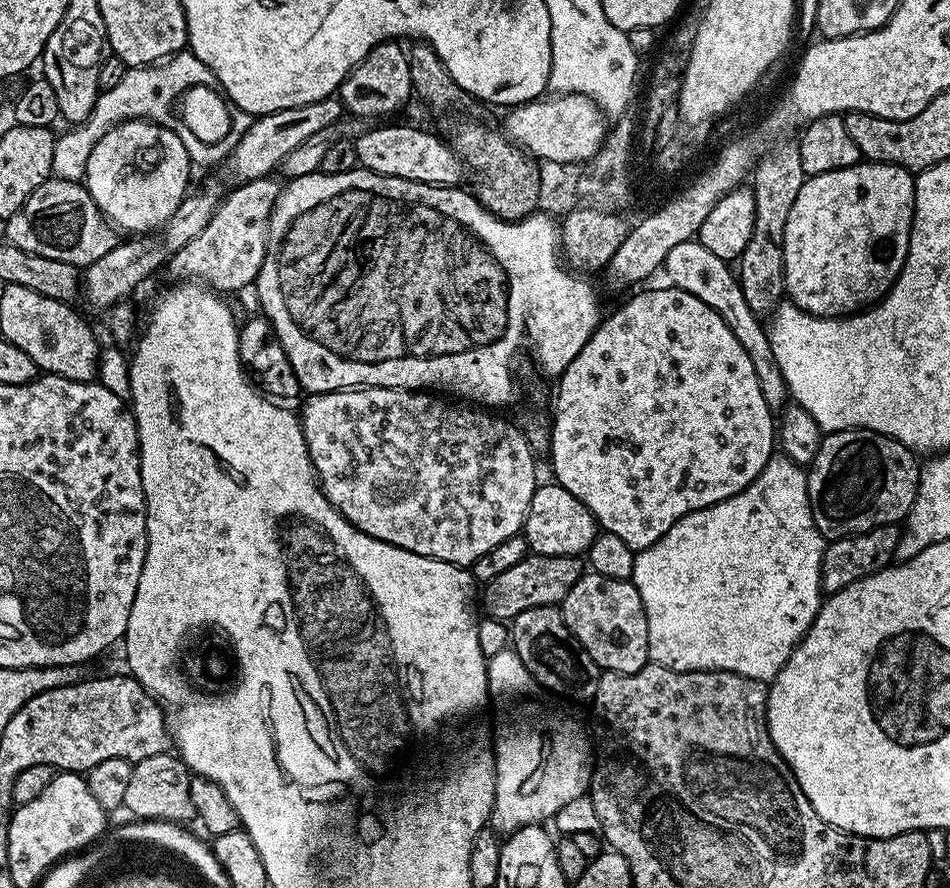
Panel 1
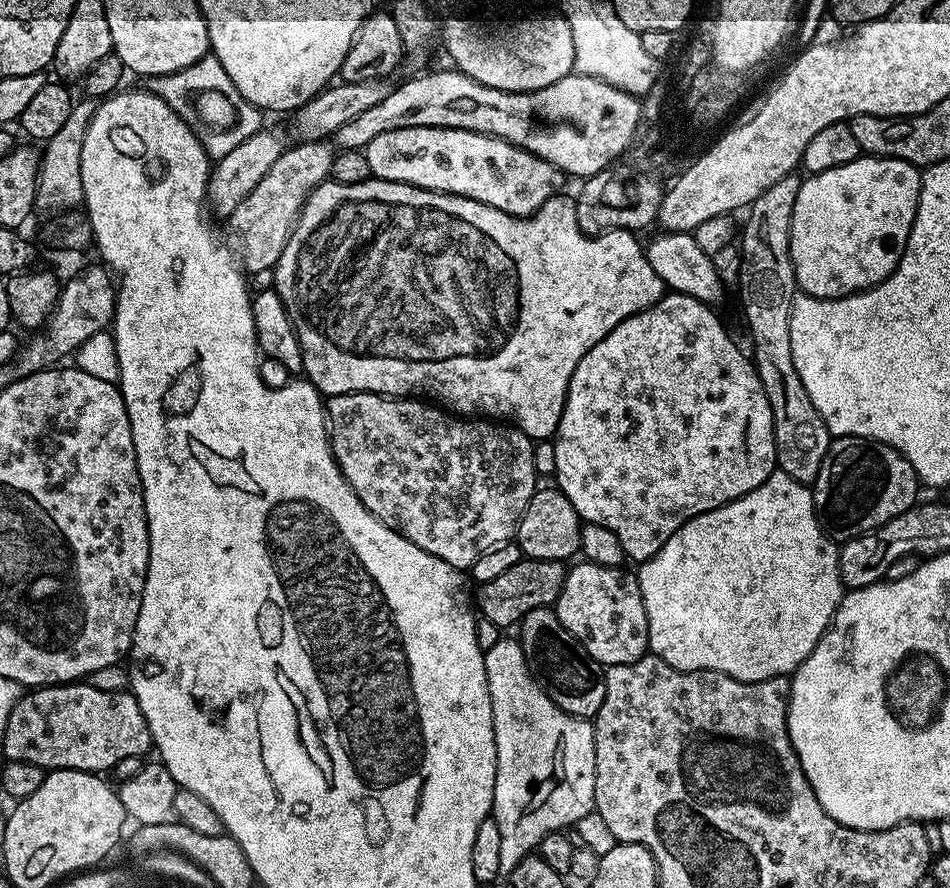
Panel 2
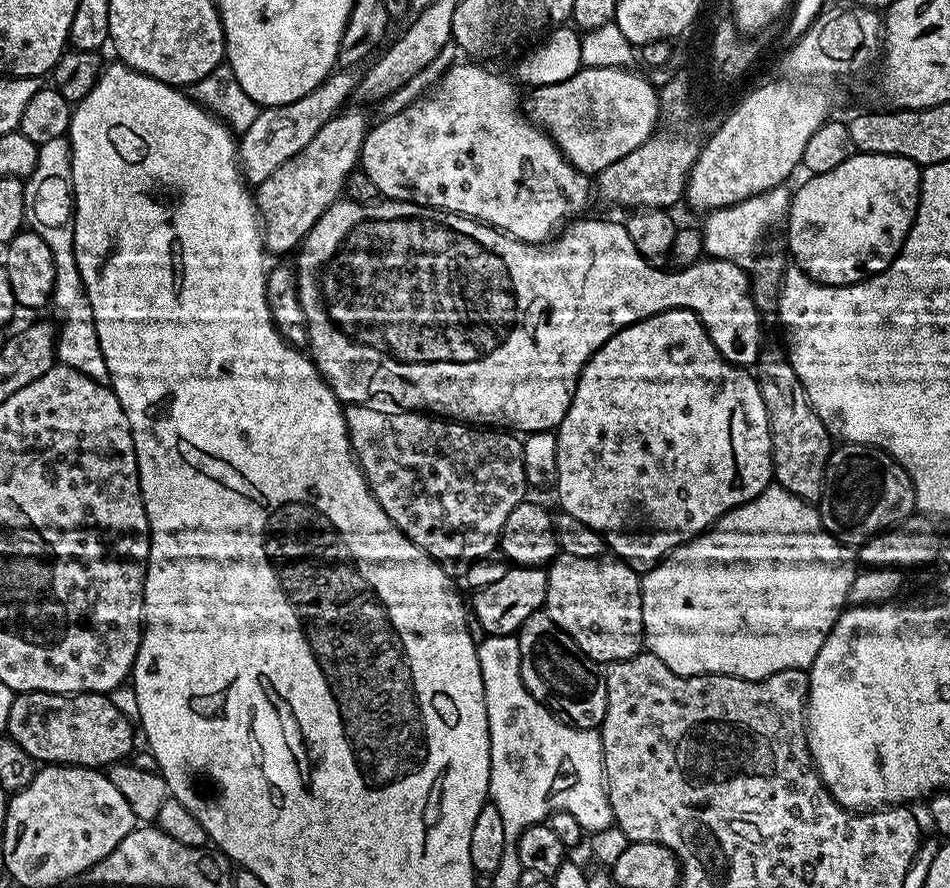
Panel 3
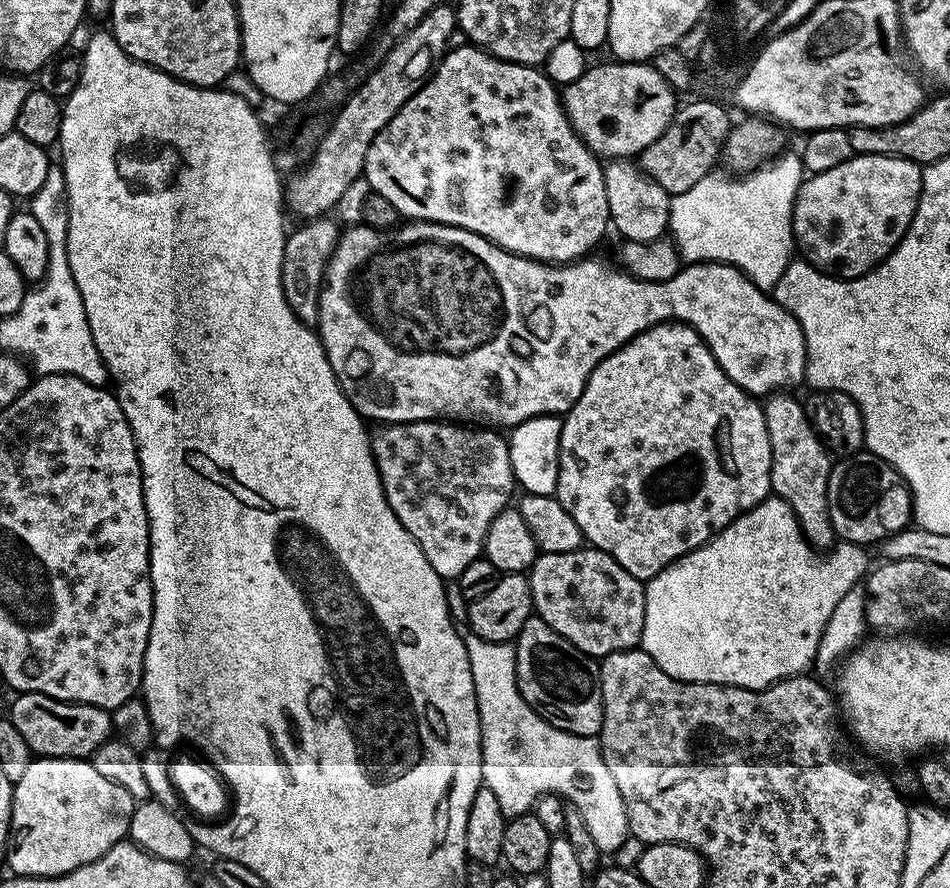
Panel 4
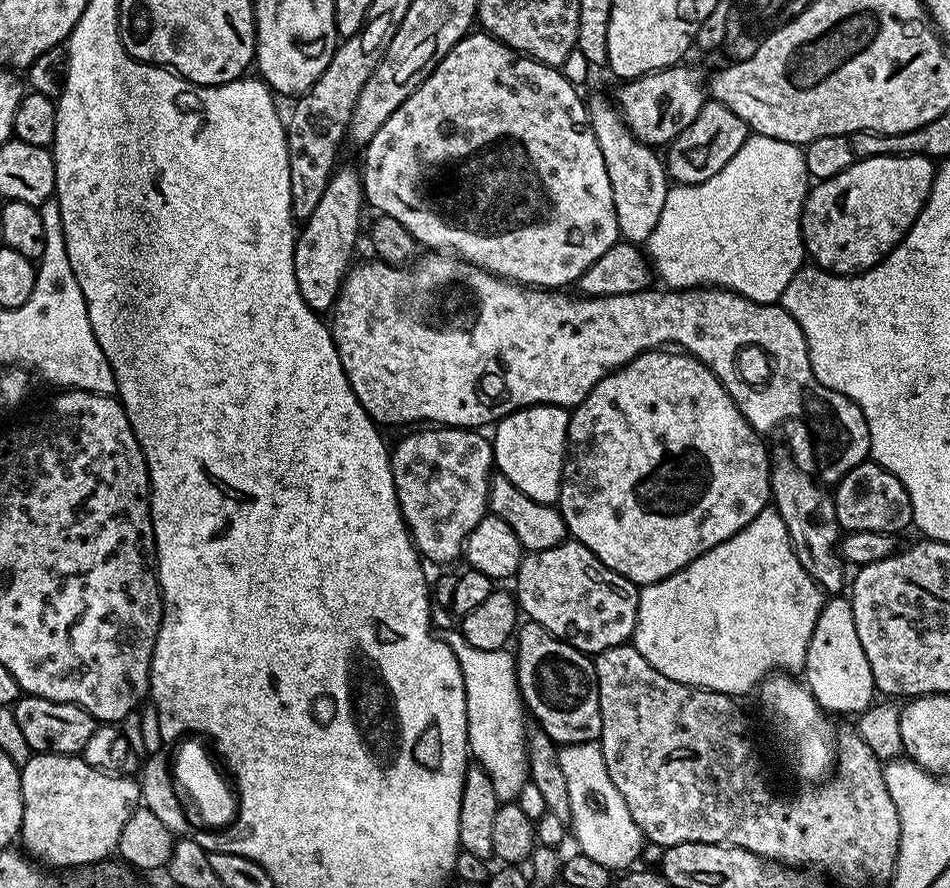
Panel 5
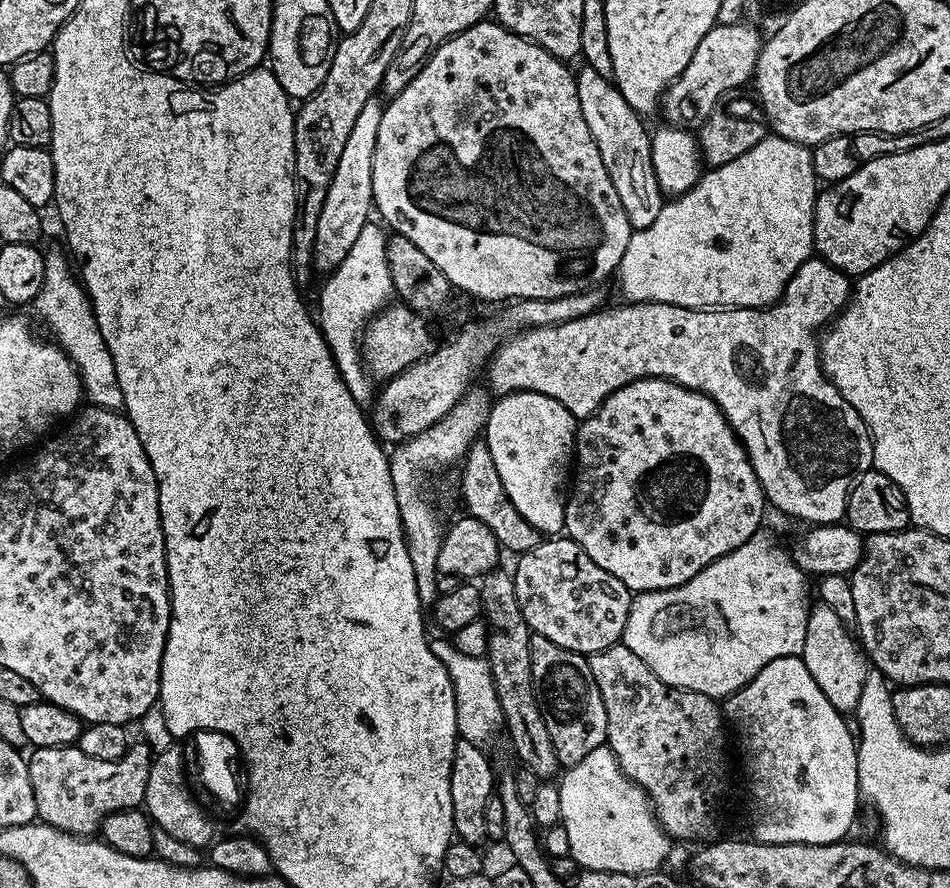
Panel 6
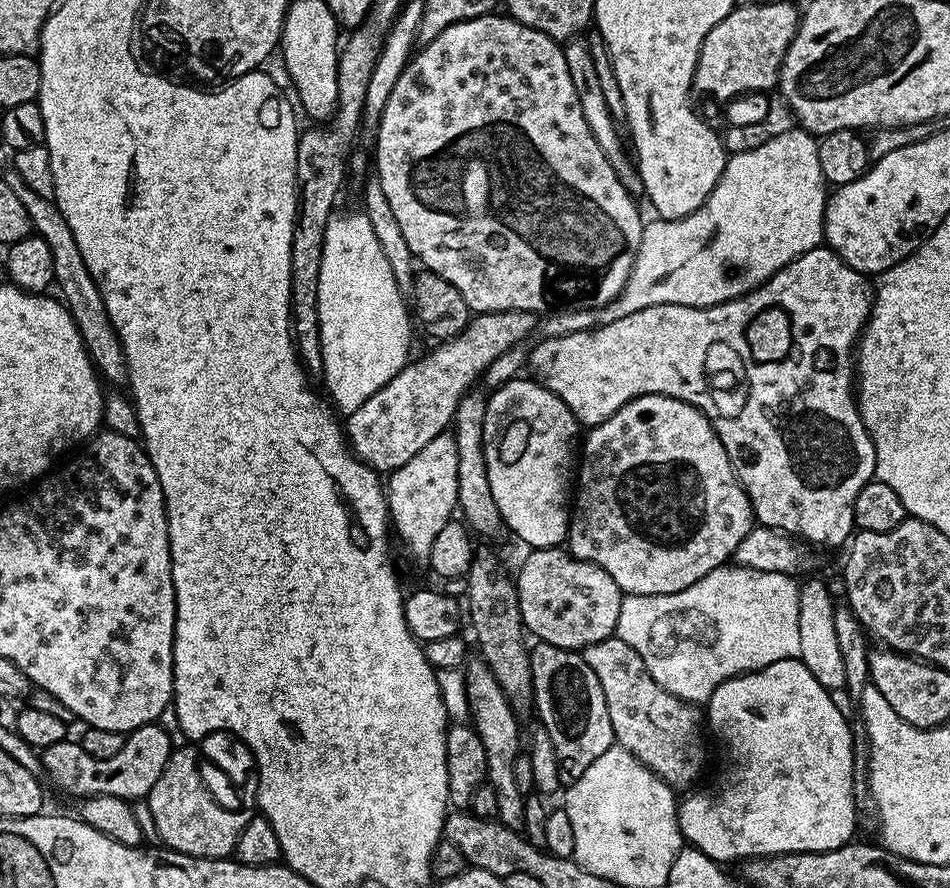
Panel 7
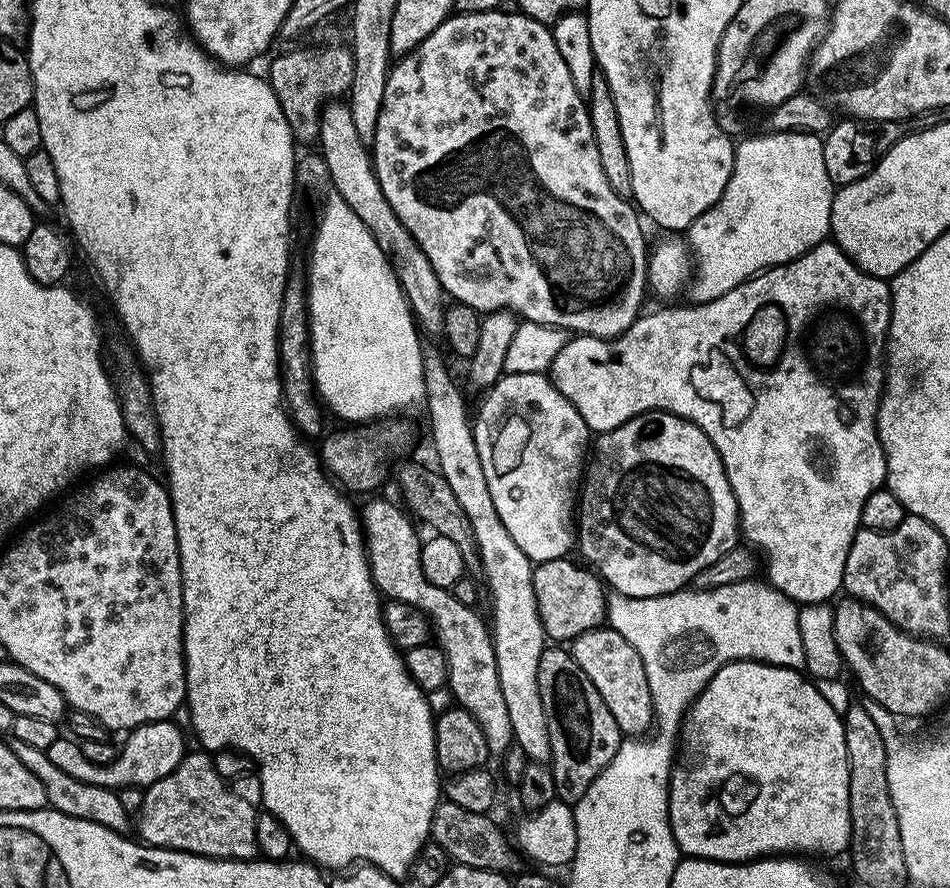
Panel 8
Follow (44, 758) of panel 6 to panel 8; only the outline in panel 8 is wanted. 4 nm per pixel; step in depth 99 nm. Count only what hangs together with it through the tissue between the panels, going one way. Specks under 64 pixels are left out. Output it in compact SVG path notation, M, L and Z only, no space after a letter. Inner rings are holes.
M159 720L149 724L140 724L127 733L128 741L117 751L114 762L109 764L95 764L82 754L79 743L75 739L58 738L54 746L47 750L50 762L58 766L58 770L66 770L70 778L78 778L78 782L97 784L107 788L122 789L126 786L147 789L156 780L166 778L182 762L186 754L184 748L184 732L172 720Z

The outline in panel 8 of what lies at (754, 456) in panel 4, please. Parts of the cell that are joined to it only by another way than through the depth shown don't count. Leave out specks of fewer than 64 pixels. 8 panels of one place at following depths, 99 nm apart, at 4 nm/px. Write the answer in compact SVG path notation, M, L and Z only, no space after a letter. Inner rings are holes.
M643 412L614 430L599 433L594 440L594 452L595 448L596 457L593 460L591 457L587 461L586 471L582 477L582 487L578 492L578 552L580 548L581 554L589 560L587 563L599 573L603 583L611 591L621 592L634 598L650 598L687 589L692 579L702 570L706 570L706 566L718 562L718 558L722 558L732 548L737 547L738 537L741 535L740 511L730 482L726 478L722 458L718 450L714 450L714 442L706 438L706 434L699 426L669 412Z

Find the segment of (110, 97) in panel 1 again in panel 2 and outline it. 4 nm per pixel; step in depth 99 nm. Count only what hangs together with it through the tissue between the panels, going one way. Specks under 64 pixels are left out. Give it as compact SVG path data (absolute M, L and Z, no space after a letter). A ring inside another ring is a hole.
M211 54L203 56L194 66L186 66L186 70L178 70L174 74L154 76L147 81L147 91L153 92L198 138L204 147L204 153L213 161L221 160L234 146L246 142L259 132L262 127L261 109L250 103L247 98L230 82L230 74L218 62L218 58ZM80 98L70 110L70 116L59 127L58 132L43 145L40 158L40 173L36 183L36 208L44 212L72 210L81 203L84 187L80 181L80 163L82 162L82 142L96 113L97 101L92 98Z

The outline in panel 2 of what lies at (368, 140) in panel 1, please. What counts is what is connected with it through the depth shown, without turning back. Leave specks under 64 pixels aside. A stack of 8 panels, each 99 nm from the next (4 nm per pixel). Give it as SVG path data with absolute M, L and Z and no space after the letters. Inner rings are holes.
M403 128L378 134L367 146L368 161L372 176L377 180L389 180L425 188L431 192L449 192L465 196L474 202L494 206L511 216L532 216L552 196L557 195L562 179L560 169L550 162L514 147L510 142L481 132L461 128Z

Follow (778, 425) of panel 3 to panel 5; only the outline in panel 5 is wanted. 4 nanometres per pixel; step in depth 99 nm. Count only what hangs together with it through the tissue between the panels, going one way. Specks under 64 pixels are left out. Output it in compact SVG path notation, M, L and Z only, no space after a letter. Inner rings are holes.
M787 459L780 460L777 464L775 461L770 468L772 473L771 499L774 501L776 513L780 515L782 522L786 522L786 530L792 539L792 549L794 554L798 554L798 562L802 562L802 570L806 570L806 574L810 574L810 578L814 578L814 582L824 593L843 593L846 588L846 576L844 580L846 564L838 551L842 539L842 529L838 522L833 493L819 479L812 480L813 473L802 470L801 465L795 459Z

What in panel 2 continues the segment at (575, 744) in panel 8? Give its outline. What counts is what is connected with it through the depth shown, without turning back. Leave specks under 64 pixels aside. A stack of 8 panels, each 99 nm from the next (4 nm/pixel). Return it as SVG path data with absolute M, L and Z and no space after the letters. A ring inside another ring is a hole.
M551 607L530 610L518 625L518 639L522 650L526 654L528 668L532 671L536 681L563 712L581 718L594 718L602 706L602 698L606 698L605 665L585 650L562 626Z

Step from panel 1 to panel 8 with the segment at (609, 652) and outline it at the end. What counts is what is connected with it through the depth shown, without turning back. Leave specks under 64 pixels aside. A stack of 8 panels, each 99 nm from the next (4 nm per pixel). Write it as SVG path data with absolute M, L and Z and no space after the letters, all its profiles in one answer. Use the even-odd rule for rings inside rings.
M572 558L542 560L533 567L537 610L549 641L570 642L578 634L586 634L605 623L608 611L605 585L595 571L584 568L579 568Z

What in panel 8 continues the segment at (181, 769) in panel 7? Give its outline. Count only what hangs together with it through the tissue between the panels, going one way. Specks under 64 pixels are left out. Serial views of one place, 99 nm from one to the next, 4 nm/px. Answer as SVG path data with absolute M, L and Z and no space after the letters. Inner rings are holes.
M189 751L166 778L148 785L142 810L135 817L139 839L154 848L172 848L217 860L251 860L257 855L255 808L244 796L231 792L207 751Z

